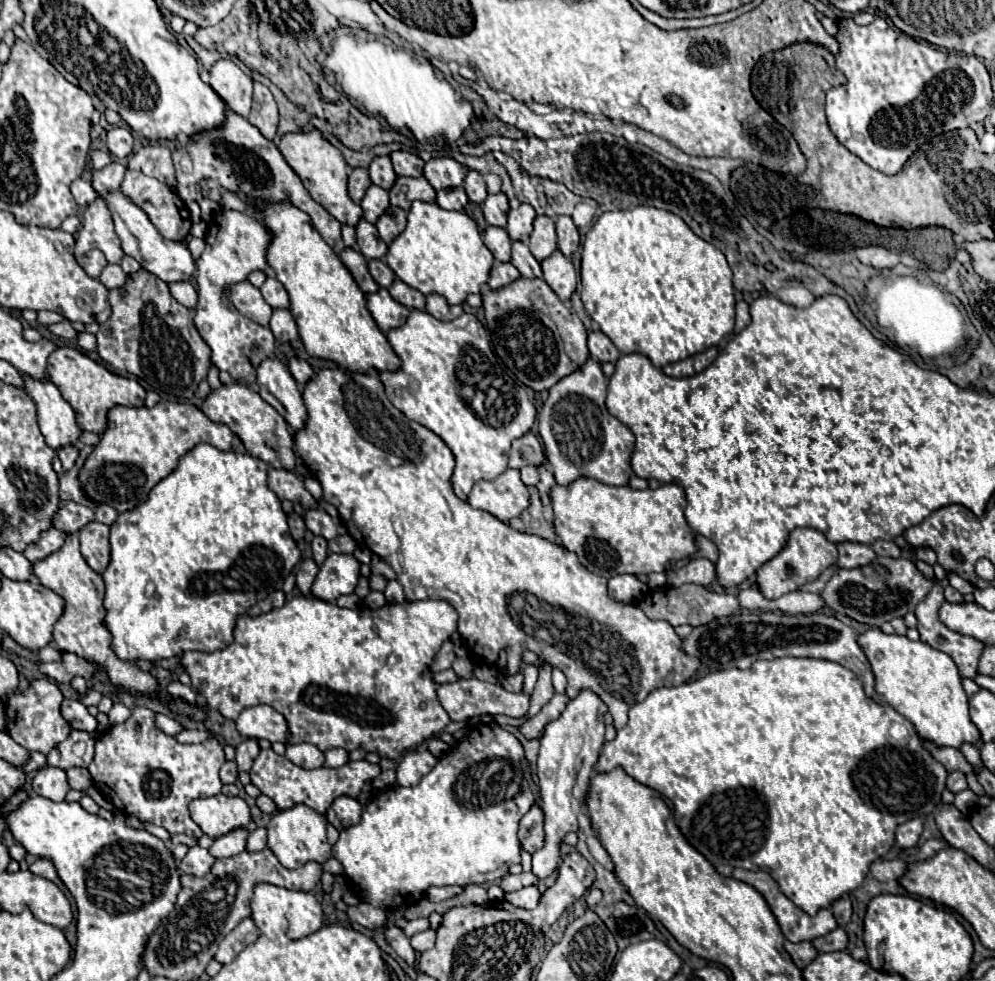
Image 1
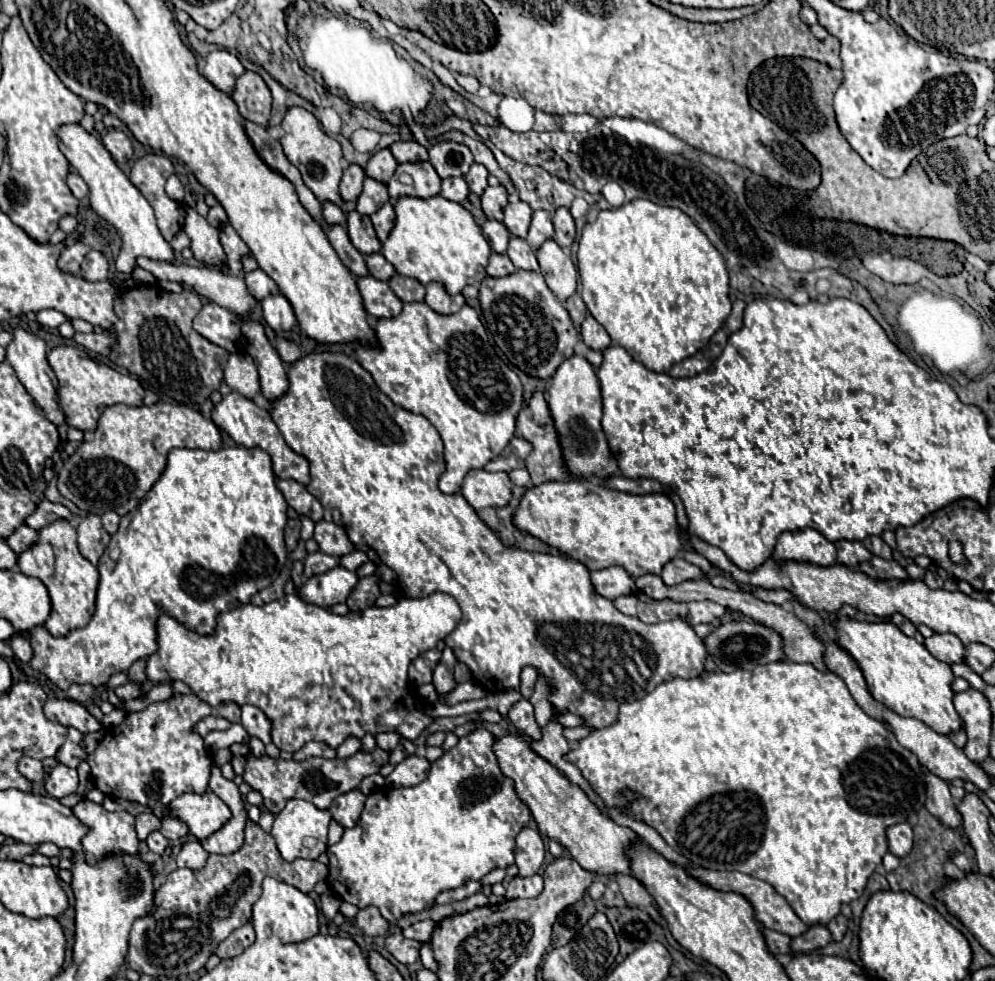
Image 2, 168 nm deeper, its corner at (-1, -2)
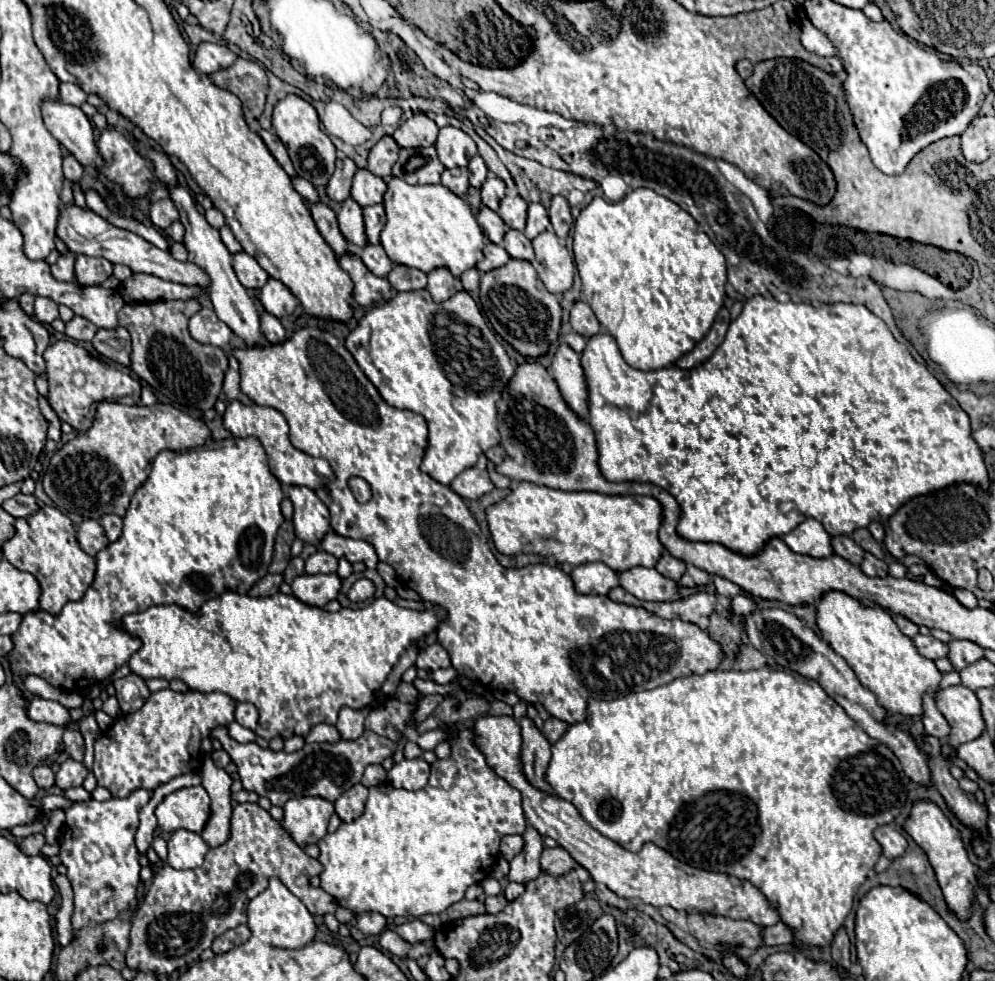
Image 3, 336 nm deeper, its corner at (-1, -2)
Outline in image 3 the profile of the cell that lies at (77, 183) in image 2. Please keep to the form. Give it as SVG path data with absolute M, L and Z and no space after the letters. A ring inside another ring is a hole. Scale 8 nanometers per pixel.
M66 155L64 157L64 177L70 183L74 183L74 181L80 181L82 179L82 173L84 173L84 167L72 155Z

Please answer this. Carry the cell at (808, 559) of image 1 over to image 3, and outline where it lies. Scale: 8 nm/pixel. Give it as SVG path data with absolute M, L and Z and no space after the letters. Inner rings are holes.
M808 517L804 523L800 523L788 535L784 535L784 541L794 553L800 553L800 555L810 555L810 557L820 559L820 557L830 557L834 553L830 535L812 517Z

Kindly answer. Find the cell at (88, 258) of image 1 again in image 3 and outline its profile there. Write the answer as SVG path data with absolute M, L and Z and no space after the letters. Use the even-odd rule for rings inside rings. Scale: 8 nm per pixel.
M78 255L76 279L80 285L100 285L112 275L112 263L104 257Z

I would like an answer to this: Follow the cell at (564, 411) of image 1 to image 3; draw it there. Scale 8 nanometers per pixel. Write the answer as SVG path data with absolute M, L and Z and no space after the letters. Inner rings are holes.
M562 341L558 345L558 351L554 353L550 371L566 405L580 419L588 419L588 383L584 381L580 355L568 343Z

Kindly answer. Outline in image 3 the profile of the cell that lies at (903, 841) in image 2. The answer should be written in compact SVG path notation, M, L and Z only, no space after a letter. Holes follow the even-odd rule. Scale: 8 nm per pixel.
M882 825L880 829L876 829L874 837L882 845L882 853L888 859L902 857L904 851L906 851L906 847L908 847L908 841L904 839L904 835L894 825Z

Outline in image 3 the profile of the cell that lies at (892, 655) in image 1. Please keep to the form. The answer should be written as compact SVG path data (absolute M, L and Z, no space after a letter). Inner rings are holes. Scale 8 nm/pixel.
M830 591L820 599L818 605L818 627L822 639L844 657L850 669L856 673L858 681L870 689L878 703L888 713L900 713L906 717L922 717L922 695L938 693L942 673L936 669L936 663L922 657L910 637L900 633L898 625L888 611L874 607L862 607L854 597Z

